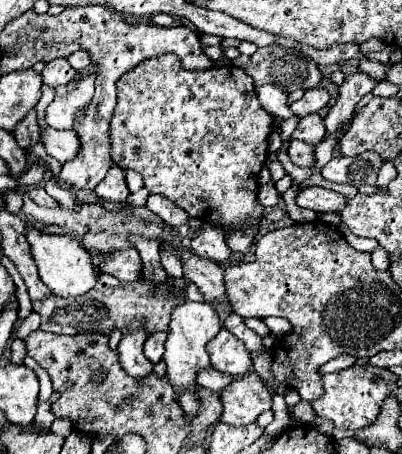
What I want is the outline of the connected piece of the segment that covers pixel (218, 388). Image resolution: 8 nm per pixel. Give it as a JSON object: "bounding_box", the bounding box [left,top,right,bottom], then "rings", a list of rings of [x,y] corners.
{"bounding_box":[199,368,233,394],"rings":[[[213,368],[203,370],[203,372],[199,374],[201,386],[203,386],[203,388],[209,388],[209,390],[213,390],[213,392],[217,392],[217,394],[223,392],[223,390],[231,384],[231,380],[233,380],[233,378],[229,378],[229,374],[221,374],[221,372],[213,370]]]}

